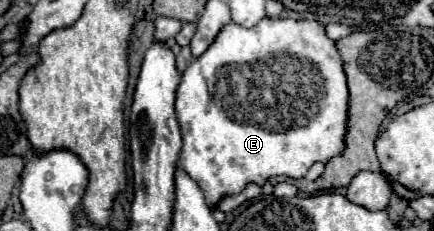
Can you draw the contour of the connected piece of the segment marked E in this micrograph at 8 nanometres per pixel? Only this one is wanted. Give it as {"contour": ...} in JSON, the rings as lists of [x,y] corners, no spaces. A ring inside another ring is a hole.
{"contour":[[[264,17],[258,25],[254,25],[250,29],[228,23],[220,29],[220,33],[212,41],[212,45],[184,69],[180,85],[176,89],[174,109],[176,109],[178,125],[182,127],[182,141],[184,141],[182,153],[180,153],[180,167],[200,185],[202,193],[206,195],[206,203],[210,207],[214,207],[218,203],[218,197],[222,197],[222,193],[238,193],[238,189],[244,189],[248,183],[264,185],[274,175],[286,175],[286,177],[294,177],[294,179],[304,177],[312,163],[316,163],[316,161],[328,163],[332,157],[342,153],[342,137],[346,135],[346,105],[348,105],[348,85],[346,85],[346,75],[342,73],[342,59],[338,57],[336,43],[324,35],[324,27],[318,21]]]}

